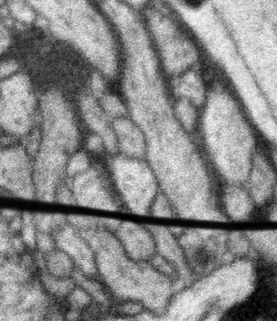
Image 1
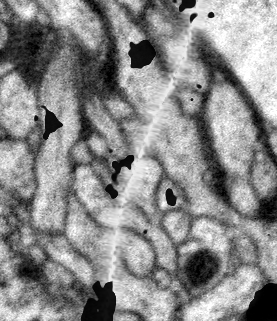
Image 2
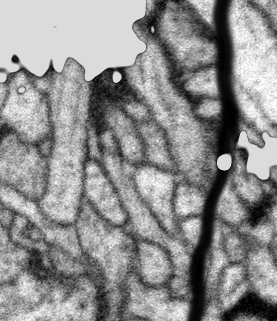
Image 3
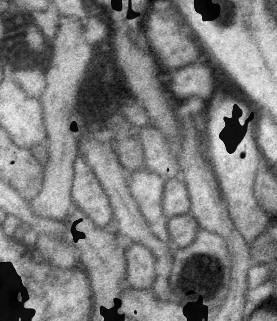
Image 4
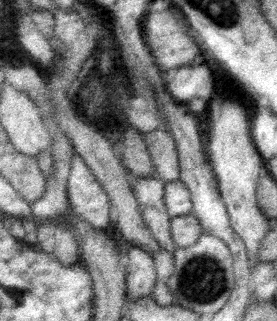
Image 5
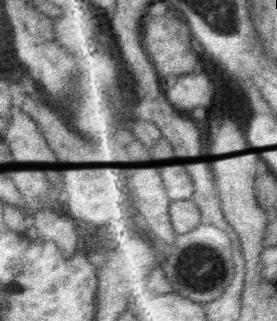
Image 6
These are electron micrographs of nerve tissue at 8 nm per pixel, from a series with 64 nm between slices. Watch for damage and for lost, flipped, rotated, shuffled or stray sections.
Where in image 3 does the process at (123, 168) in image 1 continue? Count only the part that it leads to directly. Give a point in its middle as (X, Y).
(154, 187)

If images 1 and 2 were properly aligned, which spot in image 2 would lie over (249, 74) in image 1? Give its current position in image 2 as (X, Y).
(251, 61)

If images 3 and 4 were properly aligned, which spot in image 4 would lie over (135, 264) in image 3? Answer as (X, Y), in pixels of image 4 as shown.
(123, 262)

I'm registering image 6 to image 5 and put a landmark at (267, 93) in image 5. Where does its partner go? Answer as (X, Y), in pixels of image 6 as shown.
(267, 101)

